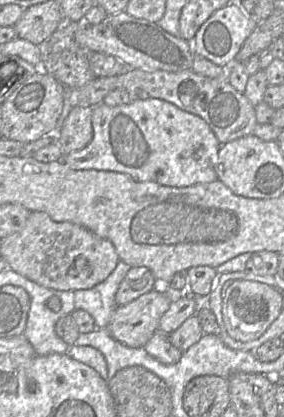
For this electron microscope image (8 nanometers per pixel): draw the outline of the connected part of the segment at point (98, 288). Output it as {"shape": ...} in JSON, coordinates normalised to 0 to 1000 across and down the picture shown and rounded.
{"shape":[[[419,624],[405,645],[366,674],[317,693],[261,698],[264,739],[310,748],[331,765],[342,789],[373,789],[380,782],[394,751],[412,736],[408,700],[458,643]]]}

